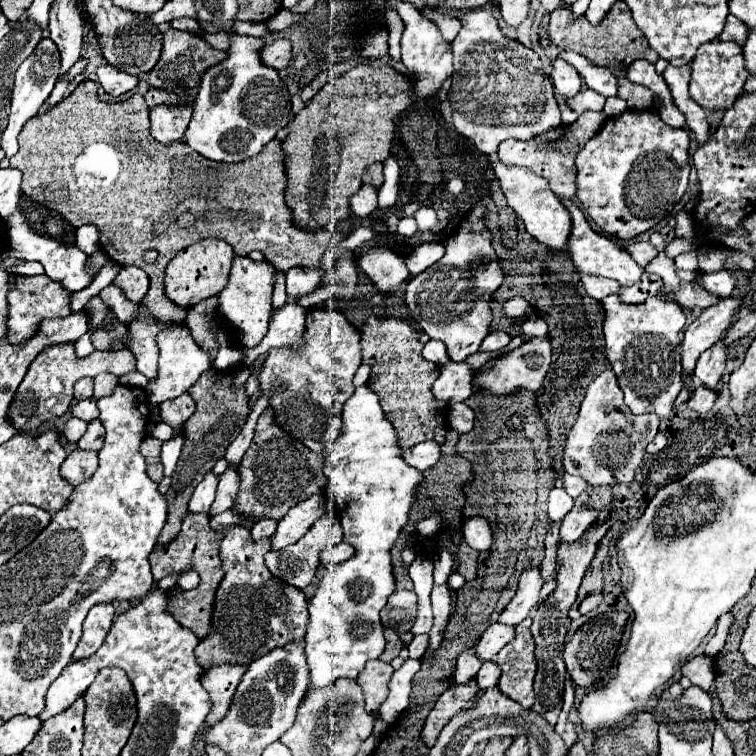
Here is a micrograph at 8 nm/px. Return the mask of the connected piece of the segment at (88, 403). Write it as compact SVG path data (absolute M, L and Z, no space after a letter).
M90 397L90 399L82 399L78 401L74 407L72 407L72 415L78 417L78 419L84 419L84 421L92 421L98 417L98 407L96 407L96 399Z

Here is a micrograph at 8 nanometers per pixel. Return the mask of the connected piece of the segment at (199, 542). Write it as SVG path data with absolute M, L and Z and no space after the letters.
M188 513L184 523L182 523L182 531L178 533L178 537L170 545L166 545L164 551L152 551L150 553L152 575L156 581L166 577L168 573L182 573L188 567L200 575L200 585L196 587L196 591L200 593L200 613L172 613L176 617L176 621L180 625L188 627L190 631L194 631L198 635L198 639L202 639L210 633L210 615L212 615L214 591L224 577L224 573L220 569L220 557L218 557L218 541L221 538L221 533L210 529L210 517L206 513Z

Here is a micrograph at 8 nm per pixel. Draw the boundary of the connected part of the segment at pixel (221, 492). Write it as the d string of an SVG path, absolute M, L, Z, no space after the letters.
M228 465L228 469L220 475L216 499L214 499L212 509L208 511L208 515L218 515L218 513L222 513L226 509L232 509L232 505L236 501L236 495L238 495L238 485L240 485L238 467L236 465Z

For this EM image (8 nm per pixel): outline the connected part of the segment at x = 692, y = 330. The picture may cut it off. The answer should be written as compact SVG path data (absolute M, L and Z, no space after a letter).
M724 297L718 305L708 307L684 331L682 347L682 379L690 377L698 357L712 347L732 321L734 311L740 307L740 297Z

